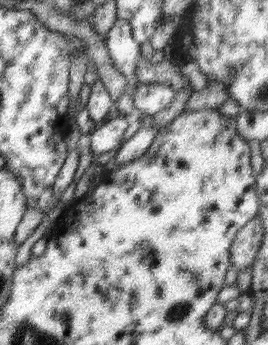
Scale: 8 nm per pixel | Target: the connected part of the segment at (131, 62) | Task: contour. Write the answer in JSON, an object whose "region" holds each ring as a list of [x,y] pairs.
{"region":[[[118,18],[113,26],[106,34],[106,47],[110,59],[113,60],[115,68],[125,76],[127,86],[125,92],[121,96],[120,108],[125,113],[129,113],[132,109],[132,94],[135,89],[141,86],[137,79],[137,66],[141,60],[141,52],[139,44],[132,37],[132,28],[127,20]]]}

